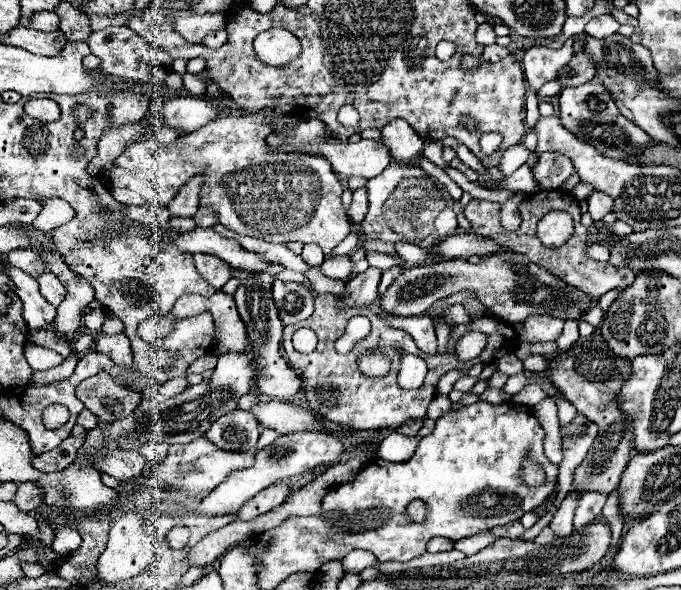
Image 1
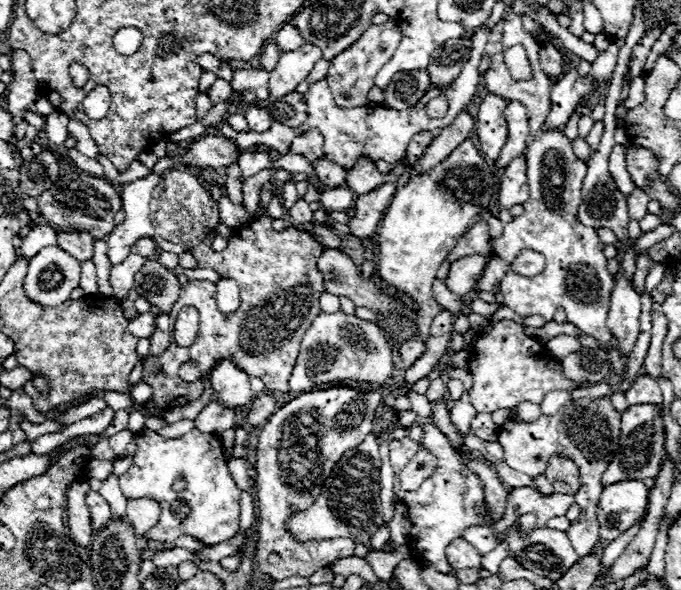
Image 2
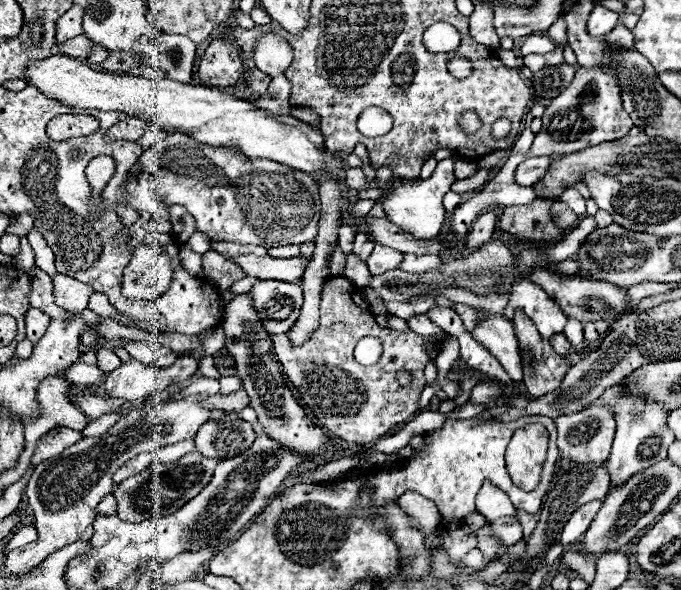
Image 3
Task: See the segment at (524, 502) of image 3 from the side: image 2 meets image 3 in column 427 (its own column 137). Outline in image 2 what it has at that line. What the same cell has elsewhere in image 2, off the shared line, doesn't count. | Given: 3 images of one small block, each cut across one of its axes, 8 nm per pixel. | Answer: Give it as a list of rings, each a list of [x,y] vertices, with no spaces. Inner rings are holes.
[[[144,428],[144,432],[138,432],[136,444],[138,444],[138,448],[134,454],[134,462],[132,462],[130,470],[120,476],[120,488],[128,498],[152,498],[162,506],[162,518],[154,528],[150,528],[144,534],[146,540],[156,540],[170,550],[170,548],[176,548],[176,538],[180,538],[184,534],[200,540],[206,546],[212,546],[212,544],[232,538],[238,532],[238,528],[240,528],[240,488],[236,486],[236,482],[232,480],[232,476],[228,472],[226,458],[222,454],[222,444],[220,444],[218,436],[204,436],[202,432],[196,432],[196,428],[192,428],[188,434],[184,434],[180,438],[166,440],[160,434]],[[176,476],[186,478],[184,492],[172,490],[172,482],[176,480]]]

